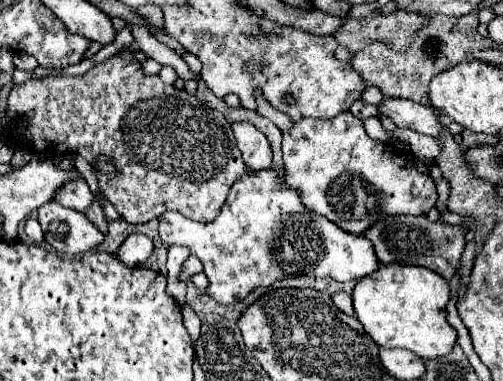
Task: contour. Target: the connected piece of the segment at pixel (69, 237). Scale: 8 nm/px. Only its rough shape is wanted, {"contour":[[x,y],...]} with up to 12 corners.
{"contour":[[58,202],[38,208],[46,244],[64,254],[104,240],[84,214]]}

